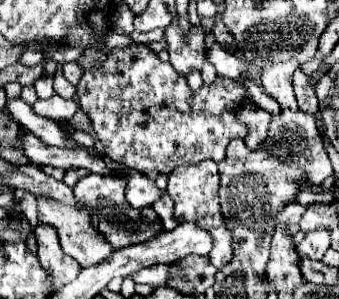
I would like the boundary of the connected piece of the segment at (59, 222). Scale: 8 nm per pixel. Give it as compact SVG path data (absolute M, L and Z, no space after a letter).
M37 197L39 201L39 221L41 223L49 223L57 229L57 235L59 235L59 243L63 247L63 251L73 257L81 267L89 267L89 265L97 265L101 261L107 261L111 257L111 253L115 251L111 247L111 243L105 239L105 235L97 229L93 229L93 223L91 223L91 217L87 211L77 211L69 205L63 205L63 203L57 203L53 199L47 199L47 197Z

